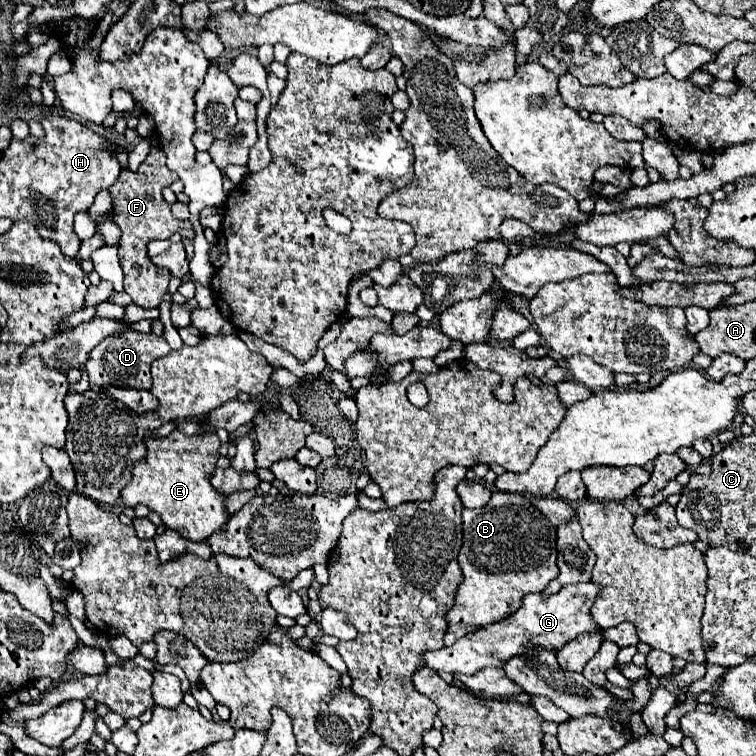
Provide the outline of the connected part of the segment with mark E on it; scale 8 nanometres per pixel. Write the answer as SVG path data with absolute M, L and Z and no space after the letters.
M175 430L163 438L153 436L145 444L147 456L143 462L135 464L131 482L121 492L123 504L131 508L135 504L147 504L149 510L161 516L167 528L193 542L203 542L213 532L221 530L229 520L225 512L225 496L221 496L209 482L209 472L215 472L215 462L219 458L221 442L217 434L187 436Z

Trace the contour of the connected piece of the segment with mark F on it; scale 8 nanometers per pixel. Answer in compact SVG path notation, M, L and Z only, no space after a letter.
M153 146L137 172L121 170L119 180L109 188L113 196L113 220L121 226L119 258L121 258L123 274L125 274L125 292L141 308L159 308L171 278L171 272L167 268L157 268L149 260L147 242L155 238L171 238L173 234L181 234L181 238L195 238L193 224L189 220L181 222L173 218L171 208L161 194L161 190L165 186L171 186L175 180L177 180L175 172L171 172L165 164L163 150Z

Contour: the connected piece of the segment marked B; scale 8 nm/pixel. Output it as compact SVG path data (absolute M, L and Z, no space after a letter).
M493 492L491 500L483 508L463 510L463 548L459 552L459 566L463 570L463 584L457 590L455 604L447 612L449 624L473 624L487 626L495 620L503 620L519 608L521 598L533 592L543 592L543 588L559 576L557 568L557 546L555 546L555 526L529 502L527 496Z

